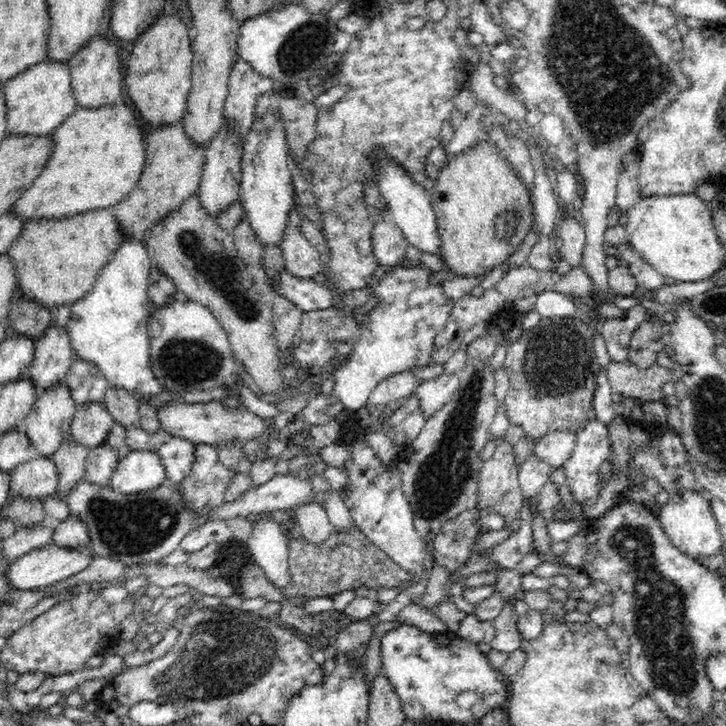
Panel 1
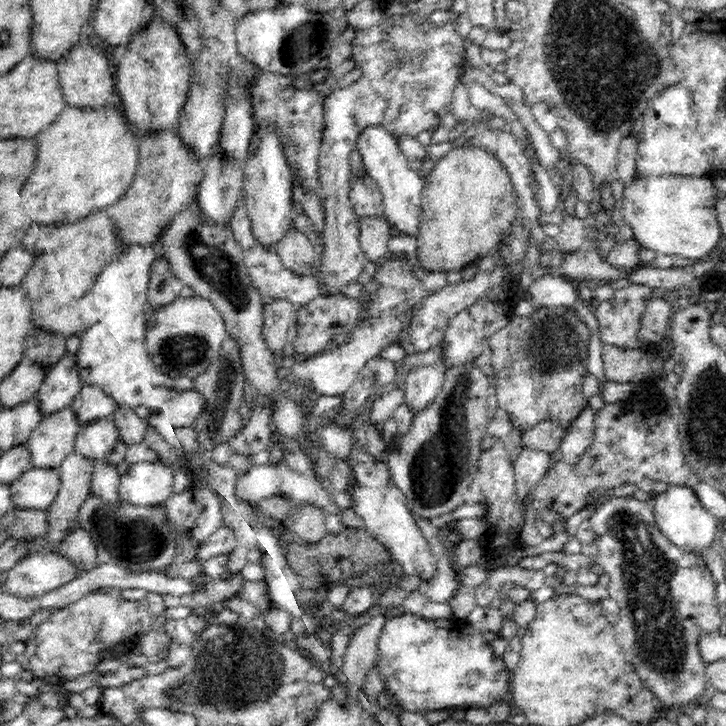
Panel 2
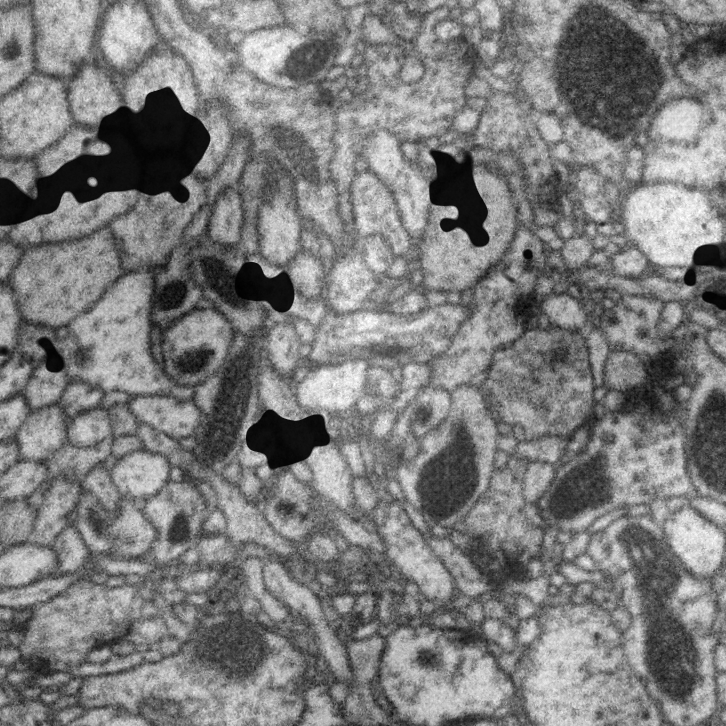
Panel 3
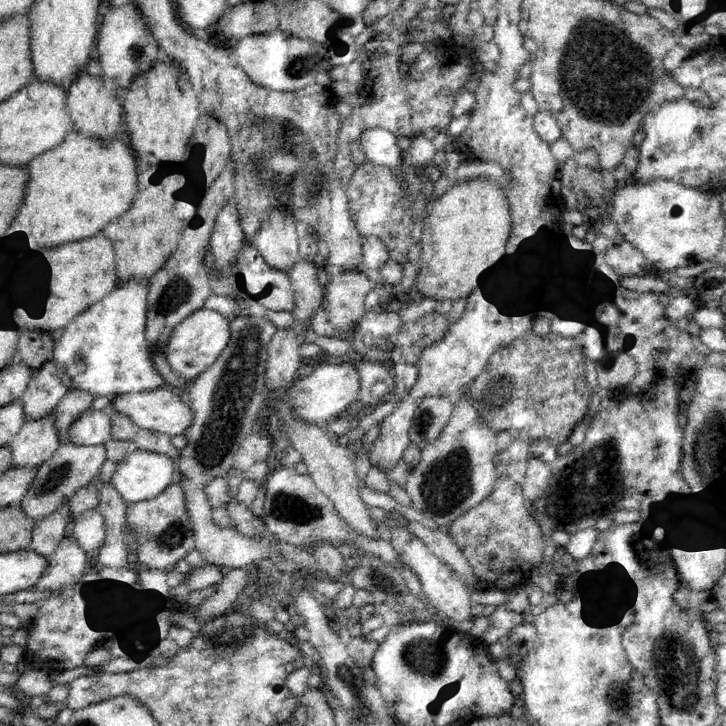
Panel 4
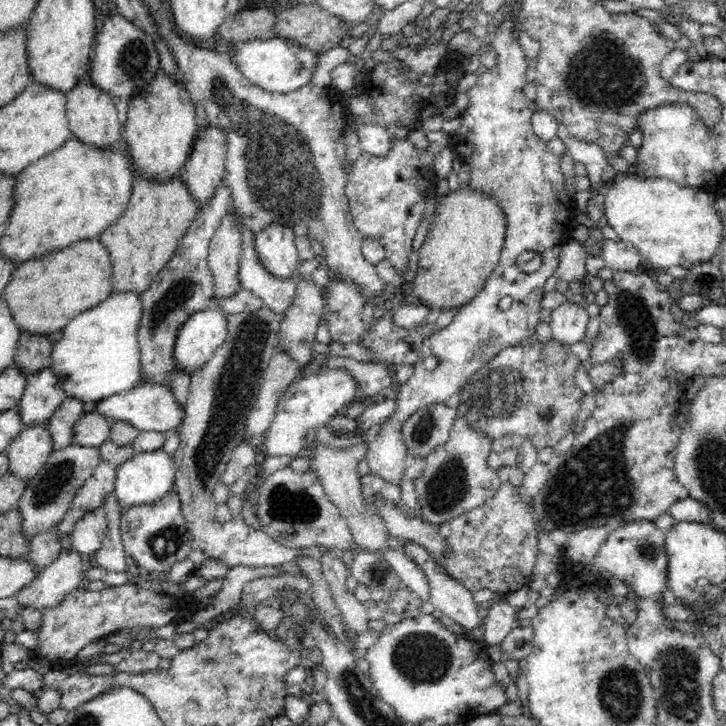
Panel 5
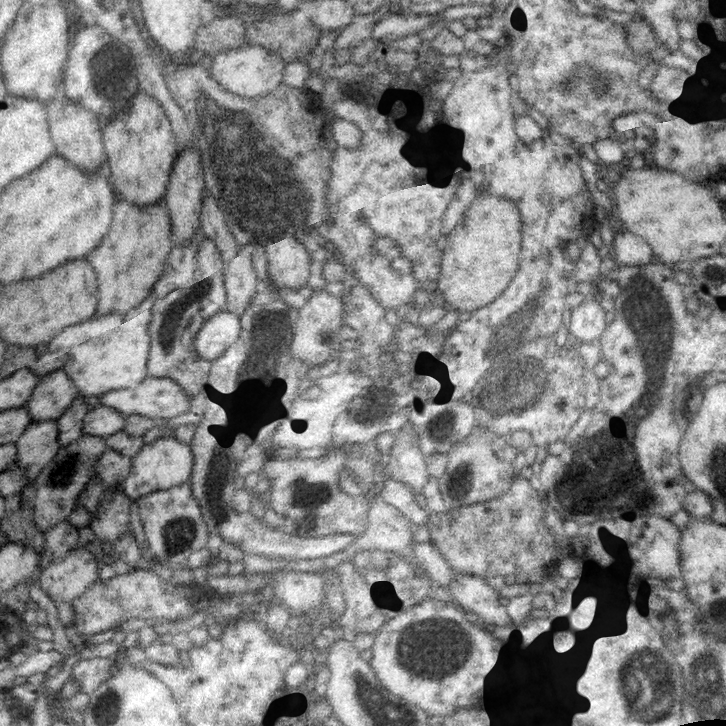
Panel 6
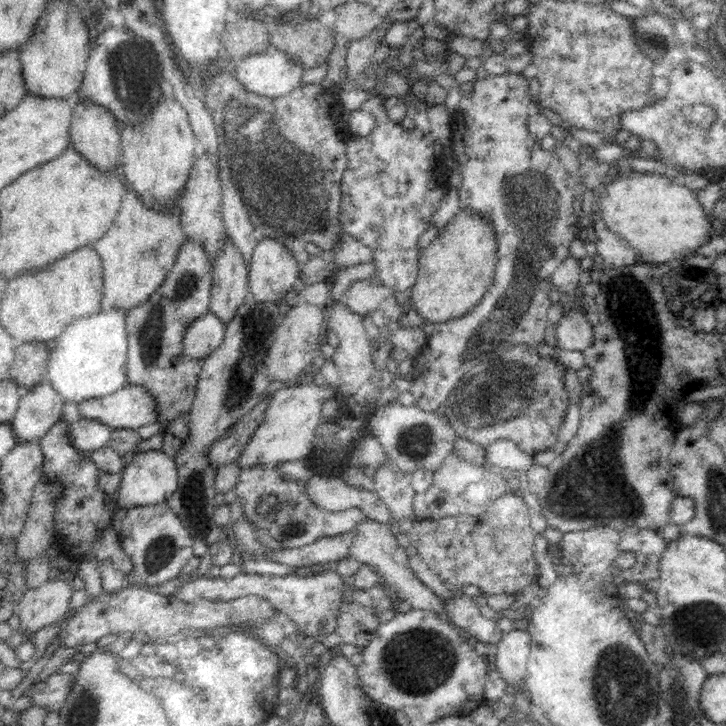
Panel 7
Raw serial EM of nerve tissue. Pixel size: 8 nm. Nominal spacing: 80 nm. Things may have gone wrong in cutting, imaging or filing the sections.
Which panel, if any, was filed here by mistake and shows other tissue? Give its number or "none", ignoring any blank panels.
none

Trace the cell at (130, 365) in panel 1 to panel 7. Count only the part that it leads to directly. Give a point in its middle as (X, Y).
(89, 363)

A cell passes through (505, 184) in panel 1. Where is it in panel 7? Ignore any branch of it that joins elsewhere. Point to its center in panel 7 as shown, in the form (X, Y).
(455, 271)

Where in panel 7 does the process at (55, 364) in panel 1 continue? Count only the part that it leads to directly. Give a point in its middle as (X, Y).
(41, 408)

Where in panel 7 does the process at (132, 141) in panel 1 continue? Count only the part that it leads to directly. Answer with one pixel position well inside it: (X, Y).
(48, 212)

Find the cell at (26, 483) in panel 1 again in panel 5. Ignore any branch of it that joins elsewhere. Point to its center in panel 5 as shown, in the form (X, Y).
(6, 496)

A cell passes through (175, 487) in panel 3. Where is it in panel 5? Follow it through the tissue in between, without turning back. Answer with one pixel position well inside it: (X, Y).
(156, 537)

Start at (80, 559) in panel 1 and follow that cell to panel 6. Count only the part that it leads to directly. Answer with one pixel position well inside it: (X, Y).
(0, 572)

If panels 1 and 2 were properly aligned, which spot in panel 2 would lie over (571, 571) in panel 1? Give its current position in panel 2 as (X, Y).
(566, 554)

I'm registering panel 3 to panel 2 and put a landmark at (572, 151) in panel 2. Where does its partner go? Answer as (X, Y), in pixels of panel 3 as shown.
(580, 163)

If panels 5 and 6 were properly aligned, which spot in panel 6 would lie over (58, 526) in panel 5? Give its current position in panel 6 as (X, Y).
(73, 508)

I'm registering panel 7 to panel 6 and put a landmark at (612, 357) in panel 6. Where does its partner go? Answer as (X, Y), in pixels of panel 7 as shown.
(599, 362)

